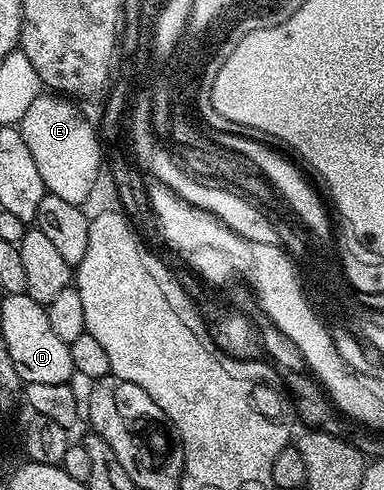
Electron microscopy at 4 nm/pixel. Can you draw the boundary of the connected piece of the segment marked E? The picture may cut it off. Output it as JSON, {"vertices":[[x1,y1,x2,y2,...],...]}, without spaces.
{"vertices":[[40,93,17,126,25,137,25,145,29,145,29,153,33,153,33,161,37,161,41,181,48,192,70,203,83,205,99,179,99,166,104,166,105,151,103,153,99,148,101,139,96,128,91,128,90,121,74,105,70,98]]}

